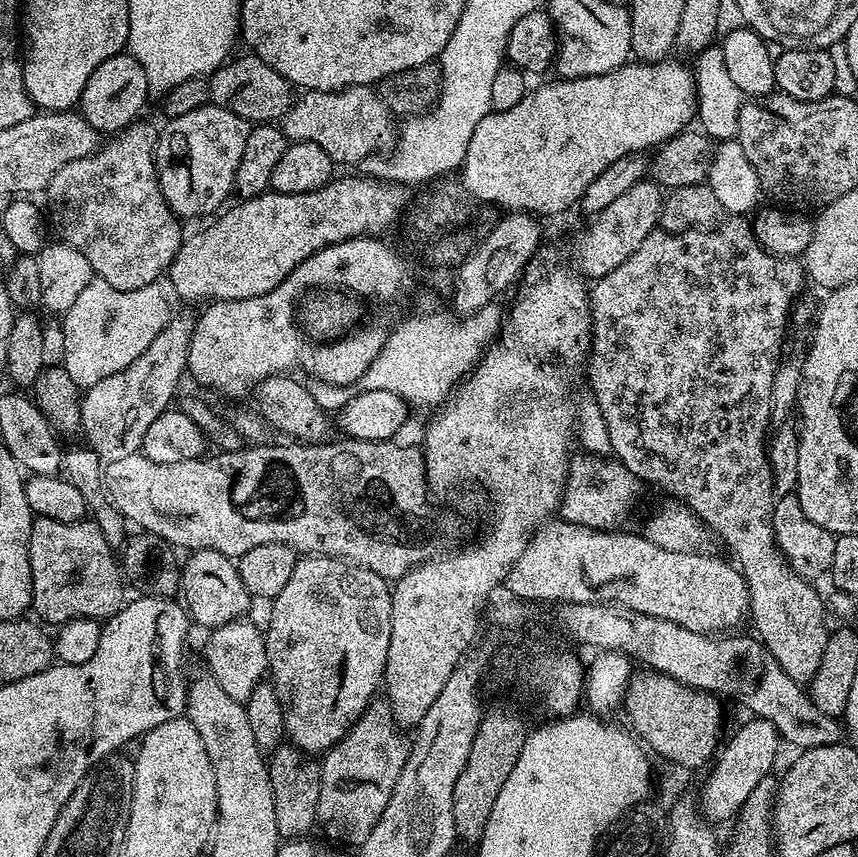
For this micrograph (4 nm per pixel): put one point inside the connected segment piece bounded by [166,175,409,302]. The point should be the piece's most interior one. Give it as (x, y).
(250, 249)

